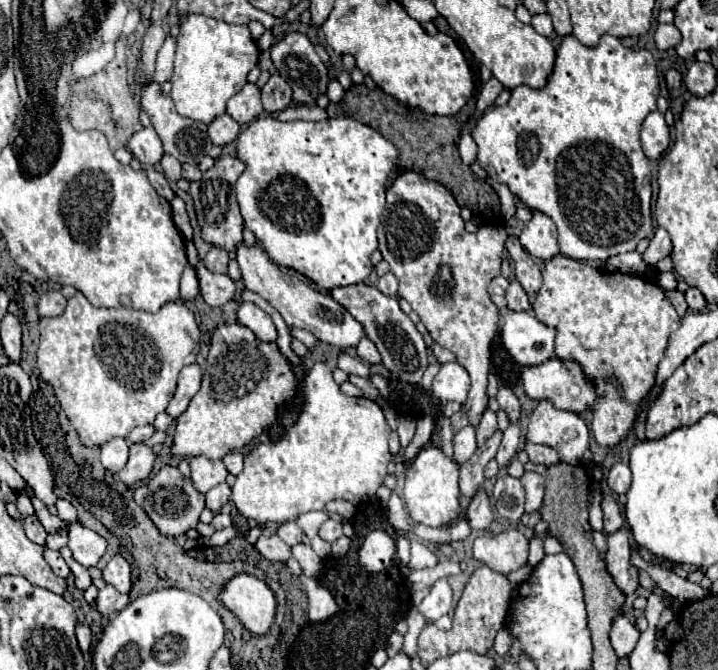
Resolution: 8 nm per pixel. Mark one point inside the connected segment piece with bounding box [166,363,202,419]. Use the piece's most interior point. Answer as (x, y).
(190, 377)

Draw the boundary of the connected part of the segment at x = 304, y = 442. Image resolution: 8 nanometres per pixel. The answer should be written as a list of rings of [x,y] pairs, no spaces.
[[[314,363],[300,385],[302,409],[284,437],[258,443],[244,453],[244,469],[236,475],[232,501],[236,509],[256,523],[288,523],[300,513],[322,511],[332,499],[360,503],[376,493],[390,463],[390,427],[382,409],[366,397],[348,397],[332,379],[326,363]]]

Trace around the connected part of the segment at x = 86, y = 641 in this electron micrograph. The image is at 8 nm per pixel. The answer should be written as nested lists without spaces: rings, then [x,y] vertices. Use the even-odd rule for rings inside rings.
[[[78,623],[76,625],[76,639],[78,639],[78,647],[82,653],[88,653],[90,651],[90,641],[92,641],[92,633],[86,625]]]

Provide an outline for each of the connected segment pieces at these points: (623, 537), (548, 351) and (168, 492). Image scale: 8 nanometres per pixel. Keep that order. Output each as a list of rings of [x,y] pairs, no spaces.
[[[626,529],[608,535],[604,561],[616,587],[626,595],[632,595],[638,587],[638,569],[630,563],[630,533]]]
[[[508,311],[498,327],[500,341],[518,365],[538,365],[554,357],[556,331],[540,323],[532,313]]]
[[[162,467],[154,479],[148,481],[148,485],[136,489],[134,493],[136,503],[148,513],[148,517],[154,521],[154,525],[160,529],[162,535],[184,535],[188,529],[196,527],[200,511],[204,509],[204,495],[194,489],[192,481],[186,479],[176,467]]]

